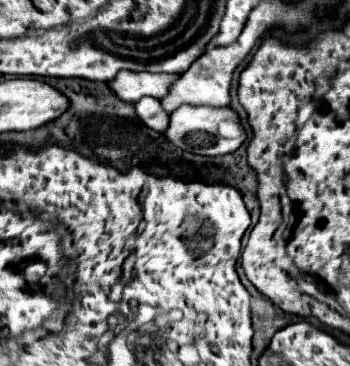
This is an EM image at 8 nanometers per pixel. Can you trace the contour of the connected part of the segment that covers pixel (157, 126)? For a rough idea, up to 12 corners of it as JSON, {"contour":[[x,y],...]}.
{"contour":[[150,96],[136,102],[136,112],[148,128],[164,132],[168,114]]}

